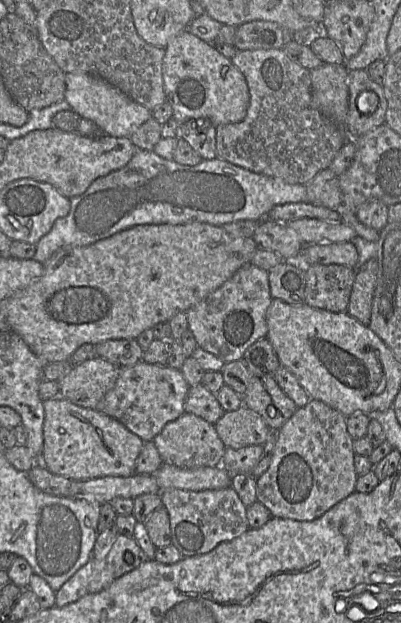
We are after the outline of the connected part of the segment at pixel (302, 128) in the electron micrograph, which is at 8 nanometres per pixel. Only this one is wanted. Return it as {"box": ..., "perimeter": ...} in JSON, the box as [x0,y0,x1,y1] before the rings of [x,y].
{"box":[216,49,349,184],"perimeter":[[[282,49],[237,51],[234,57],[231,58],[231,62],[245,77],[249,90],[250,101],[249,107],[247,109],[247,114],[242,121],[238,123],[216,126],[217,158],[220,158],[224,161],[247,169],[254,173],[266,175],[272,178],[279,178],[288,184],[308,184],[317,175],[317,173],[330,166],[335,156],[349,139],[345,128],[339,126],[334,121],[324,116],[314,107],[311,95],[310,71],[291,60]]]}

